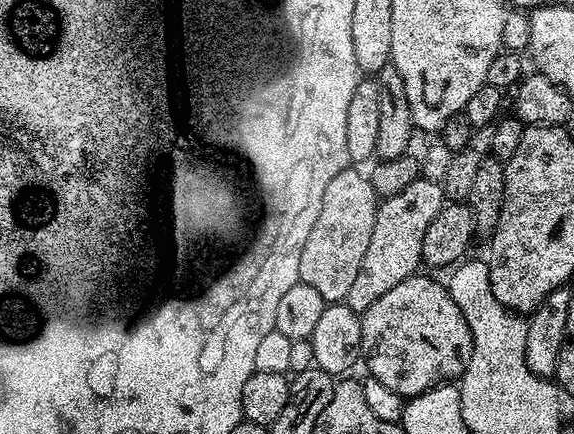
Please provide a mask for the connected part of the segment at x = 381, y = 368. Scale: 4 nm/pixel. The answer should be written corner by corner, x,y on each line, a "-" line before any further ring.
415,273
400,281
361,314
362,355
364,363
366,359
369,374
403,397
413,397
447,381
457,380
466,371
474,348
474,338
468,329
468,321
464,321
460,305
452,301
449,286
442,284
441,287
436,280
422,274

